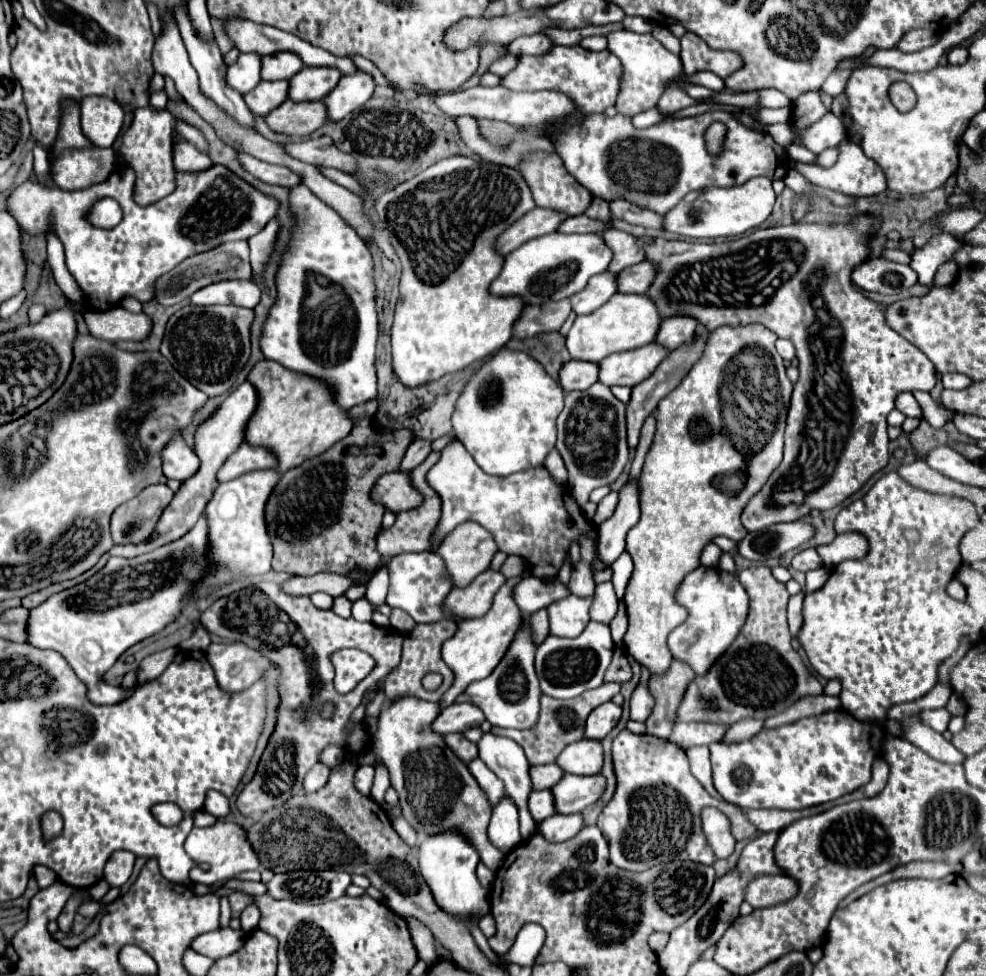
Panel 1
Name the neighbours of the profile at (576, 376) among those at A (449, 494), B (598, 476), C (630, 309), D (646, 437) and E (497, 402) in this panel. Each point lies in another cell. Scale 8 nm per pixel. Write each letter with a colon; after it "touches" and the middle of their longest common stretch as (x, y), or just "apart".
A: apart
B: touches (581, 389)
C: touches (584, 361)
D: apart
E: touches (560, 385)

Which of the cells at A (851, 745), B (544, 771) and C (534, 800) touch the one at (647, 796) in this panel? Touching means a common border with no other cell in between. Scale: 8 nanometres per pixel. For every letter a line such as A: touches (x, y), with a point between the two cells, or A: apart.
A: touches (732, 802)
B: apart
C: apart

